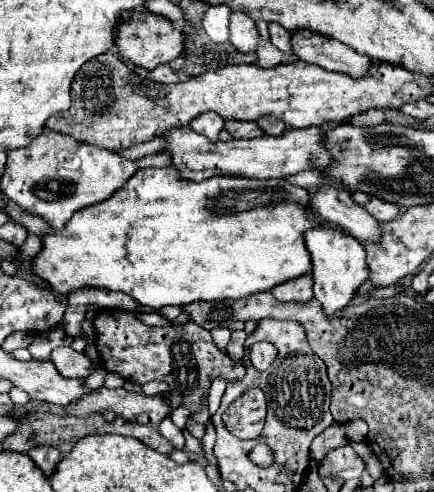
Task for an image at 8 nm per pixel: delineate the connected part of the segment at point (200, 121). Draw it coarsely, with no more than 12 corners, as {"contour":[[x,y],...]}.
{"contour":[[204,113],[190,125],[192,131],[216,143],[224,129],[224,119]]}

